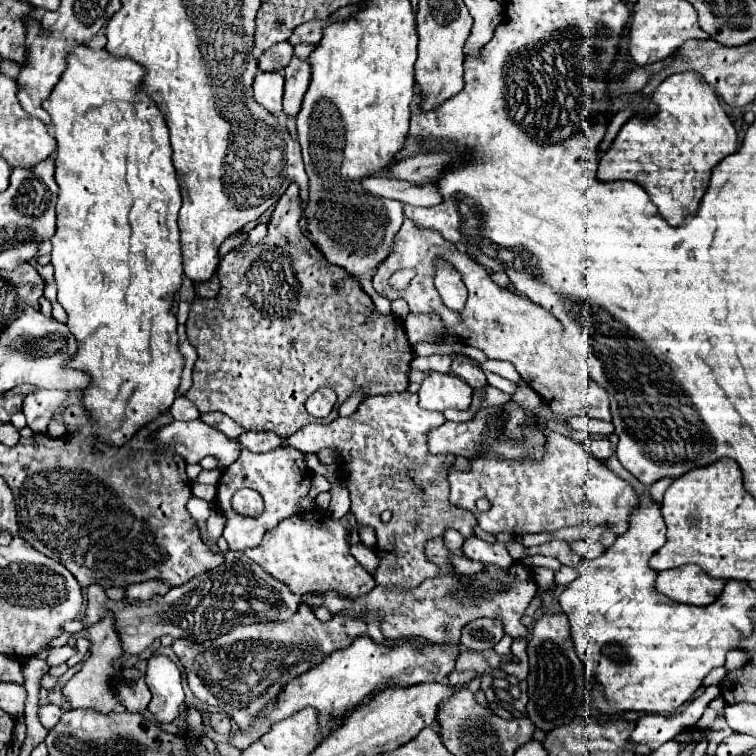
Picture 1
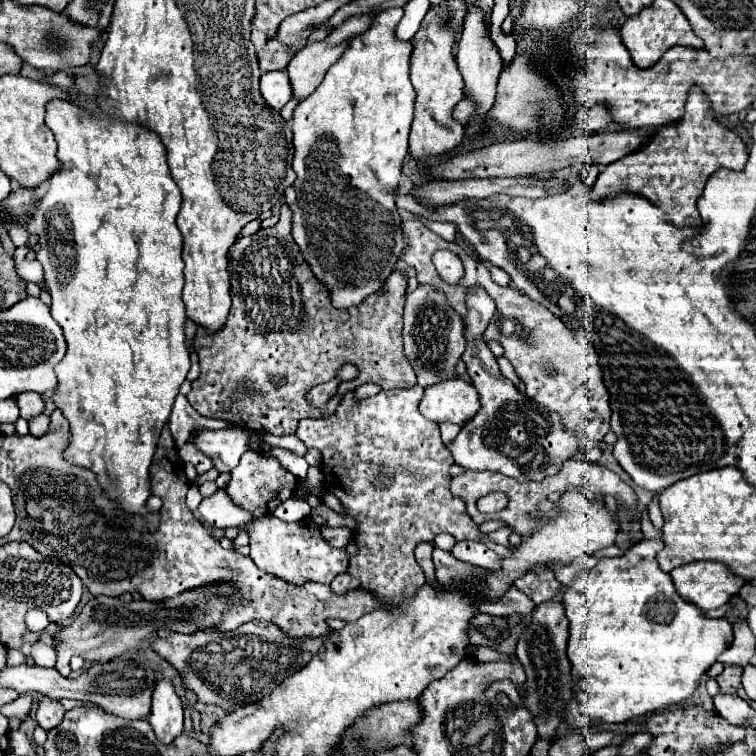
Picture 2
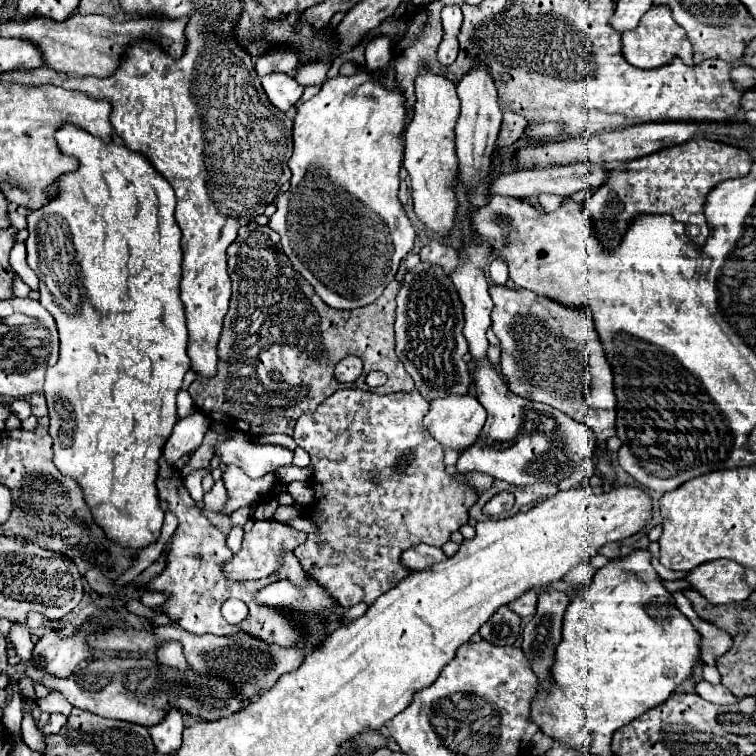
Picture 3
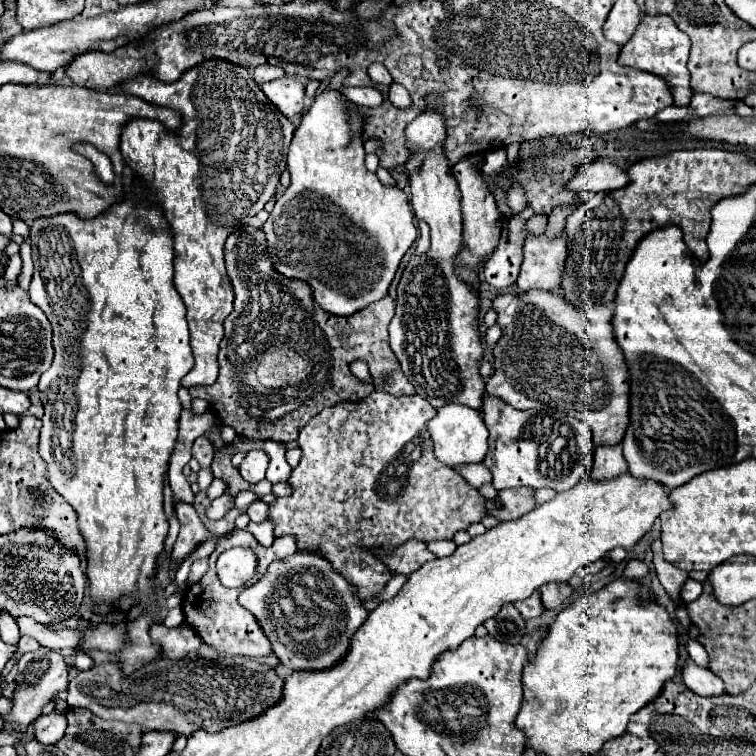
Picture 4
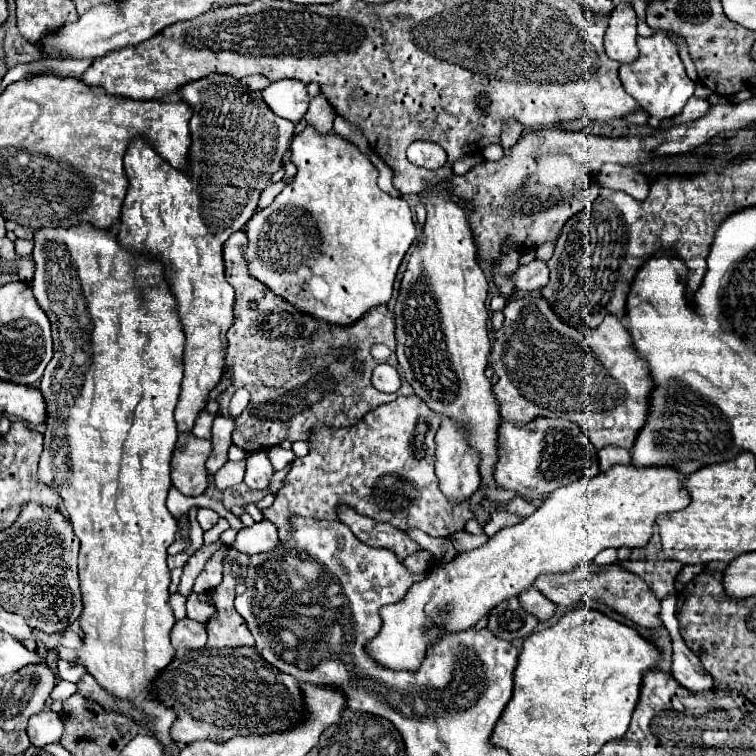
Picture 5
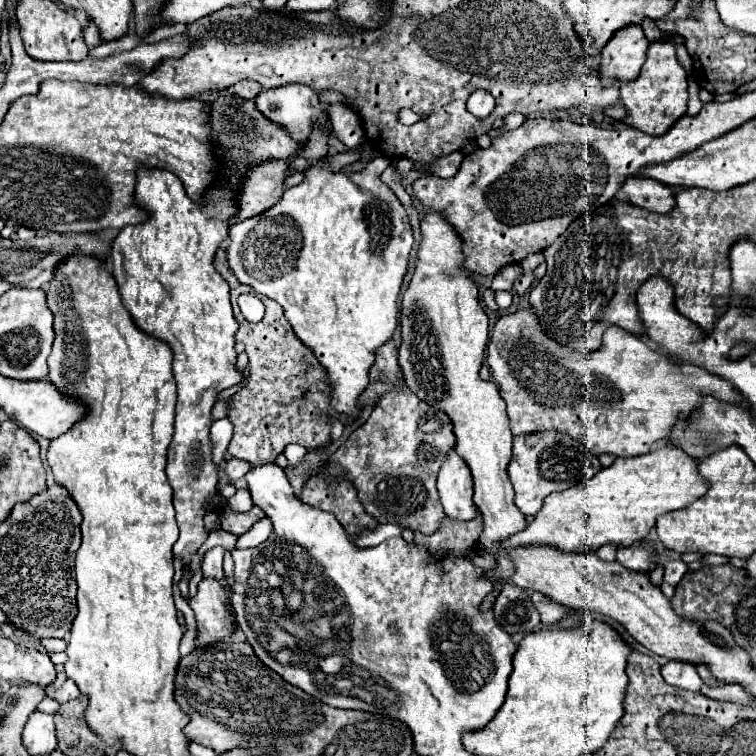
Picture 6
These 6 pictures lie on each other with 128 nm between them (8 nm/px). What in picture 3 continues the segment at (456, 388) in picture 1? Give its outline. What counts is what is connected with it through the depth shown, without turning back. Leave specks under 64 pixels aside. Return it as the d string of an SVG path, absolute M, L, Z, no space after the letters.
M448 394L430 402L424 416L424 426L444 448L454 448L460 452L478 438L484 420L486 412L472 394Z

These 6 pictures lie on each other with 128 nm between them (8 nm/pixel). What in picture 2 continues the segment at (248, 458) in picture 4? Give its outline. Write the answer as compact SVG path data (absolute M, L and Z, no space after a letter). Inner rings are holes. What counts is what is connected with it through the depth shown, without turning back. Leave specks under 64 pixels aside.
M200 430L192 444L206 454L218 472L230 472L240 462L240 456L248 450L248 430ZM264 446L264 454L272 454L272 456L276 456L276 458L282 462L282 466L284 466L284 468L288 468L294 476L298 476L298 478L302 478L302 480L306 478L308 462L306 462L304 458L300 458L300 456L292 454L292 452L288 452L288 450L270 448L270 446Z

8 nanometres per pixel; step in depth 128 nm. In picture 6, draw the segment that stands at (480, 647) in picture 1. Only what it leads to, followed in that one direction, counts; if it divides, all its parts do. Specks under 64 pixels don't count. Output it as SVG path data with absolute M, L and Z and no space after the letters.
M504 584L502 592L498 594L494 602L494 618L510 636L518 632L528 634L540 624L540 614L532 606L528 592L514 584Z

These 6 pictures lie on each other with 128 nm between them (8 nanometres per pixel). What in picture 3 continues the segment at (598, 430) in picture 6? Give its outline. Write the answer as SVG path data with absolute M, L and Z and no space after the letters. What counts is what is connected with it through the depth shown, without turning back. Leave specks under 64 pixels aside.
M490 286L490 296L494 302L492 310L492 330L500 338L500 350L502 350L502 376L508 382L508 388L528 400L544 402L560 412L568 414L570 418L584 422L592 428L598 446L604 446L604 442L616 434L616 398L614 398L614 384L612 384L612 372L606 362L602 344L598 340L598 334L594 330L592 314L580 312L576 308L560 306L548 298L536 296L528 290L516 290L508 286Z

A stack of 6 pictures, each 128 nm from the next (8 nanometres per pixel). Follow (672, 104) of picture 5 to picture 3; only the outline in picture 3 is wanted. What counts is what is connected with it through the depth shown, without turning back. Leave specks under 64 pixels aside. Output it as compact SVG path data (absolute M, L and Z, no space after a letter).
M664 4L652 6L634 30L622 34L622 54L636 68L658 68L668 64L674 56L682 58L684 64L692 64L692 44L684 28L680 28L676 20L672 20L672 10Z

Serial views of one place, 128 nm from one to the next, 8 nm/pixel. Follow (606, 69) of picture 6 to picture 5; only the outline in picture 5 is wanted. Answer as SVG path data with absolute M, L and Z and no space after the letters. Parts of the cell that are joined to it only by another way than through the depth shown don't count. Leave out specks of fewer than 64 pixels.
M624 4L624 8L616 8L608 20L608 30L604 34L604 48L612 60L620 64L632 62L638 56L636 48L636 12L632 4Z

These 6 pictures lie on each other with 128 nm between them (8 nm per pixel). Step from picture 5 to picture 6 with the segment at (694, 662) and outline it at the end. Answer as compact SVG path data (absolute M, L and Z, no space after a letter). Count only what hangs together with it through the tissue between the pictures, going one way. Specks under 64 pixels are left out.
M680 660L666 662L666 666L662 666L662 676L668 684L684 688L684 690L692 690L692 692L700 692L704 686L704 680L698 676L696 666L684 664Z

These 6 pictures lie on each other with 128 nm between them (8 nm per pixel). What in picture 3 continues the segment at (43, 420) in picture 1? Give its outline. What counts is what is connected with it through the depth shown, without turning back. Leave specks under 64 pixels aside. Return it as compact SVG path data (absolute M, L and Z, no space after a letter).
M24 398L10 402L10 408L12 408L12 412L14 412L20 420L26 420L26 418L32 414L32 406L30 406L30 402L24 400Z

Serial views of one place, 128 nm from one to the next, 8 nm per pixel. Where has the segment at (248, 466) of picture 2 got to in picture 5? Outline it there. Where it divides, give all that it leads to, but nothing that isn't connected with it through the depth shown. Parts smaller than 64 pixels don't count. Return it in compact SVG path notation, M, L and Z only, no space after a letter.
M198 508L198 524L204 528L204 530L210 530L216 522L218 522L218 512L210 510L210 508Z

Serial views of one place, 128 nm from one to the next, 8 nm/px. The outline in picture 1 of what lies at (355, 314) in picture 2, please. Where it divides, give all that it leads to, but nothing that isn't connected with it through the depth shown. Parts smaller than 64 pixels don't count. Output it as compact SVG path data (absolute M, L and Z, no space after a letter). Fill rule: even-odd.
M290 184L286 188L286 192L280 196L272 216L270 216L270 222L268 222L268 234L266 238L256 246L240 246L240 248L234 248L232 252L228 252L224 256L224 260L220 262L220 292L218 292L218 298L205 299L196 297L191 306L188 322L186 322L186 334L188 334L188 340L190 344L196 348L198 352L198 360L194 364L194 370L192 370L192 386L190 390L186 392L186 398L190 402L196 404L196 408L200 410L200 414L206 414L206 412L214 412L214 410L220 410L224 412L226 416L230 416L234 422L238 422L244 430L254 430L254 432L274 432L278 434L280 438L288 438L292 436L294 432L298 432L300 428L304 428L306 424L328 424L332 422L334 418L338 418L338 408L358 390L364 388L364 394L366 398L368 396L378 396L378 394L386 394L386 392L404 392L408 388L408 370L410 370L410 360L412 360L412 346L408 344L406 340L406 332L402 328L402 322L392 318L392 316L382 316L374 302L370 300L370 296L366 292L362 292L360 284L356 280L350 278L350 274L346 270L342 270L340 266L334 266L334 264L328 264L324 260L324 256L318 252L318 248L300 232L298 228L298 220L300 220L300 214L302 214L302 206L300 206L300 198L298 198L298 184ZM322 386L328 386L332 388L336 394L338 394L338 402L334 406L334 410L330 412L330 416L326 418L316 418L316 416L310 416L306 412L306 400Z

